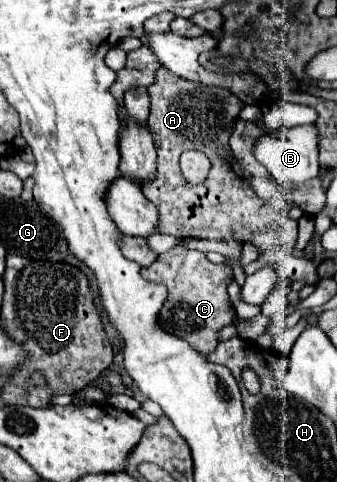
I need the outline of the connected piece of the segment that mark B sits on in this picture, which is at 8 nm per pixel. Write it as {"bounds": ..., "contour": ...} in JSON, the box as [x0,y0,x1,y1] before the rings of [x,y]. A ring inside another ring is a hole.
{"bounds":[254,126,318,188],"contour":[[[294,126],[294,128],[278,128],[264,132],[254,142],[254,156],[256,160],[284,186],[298,188],[304,182],[318,176],[318,150],[316,150],[316,128],[310,126]]]}

